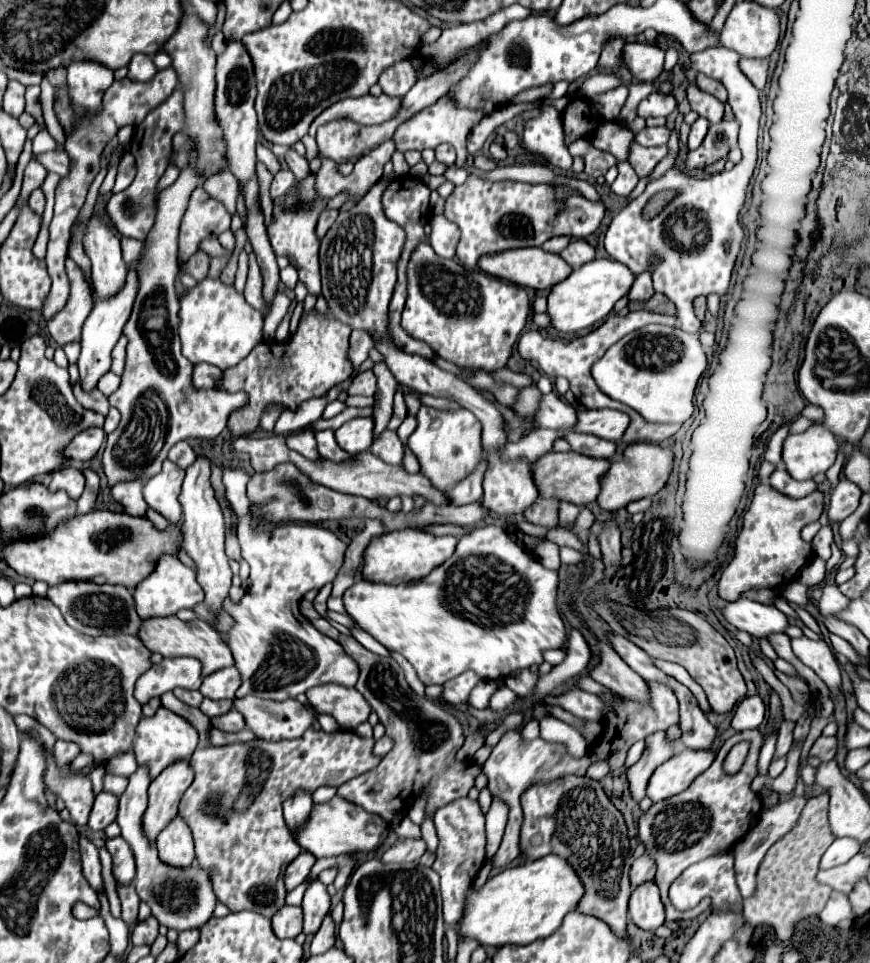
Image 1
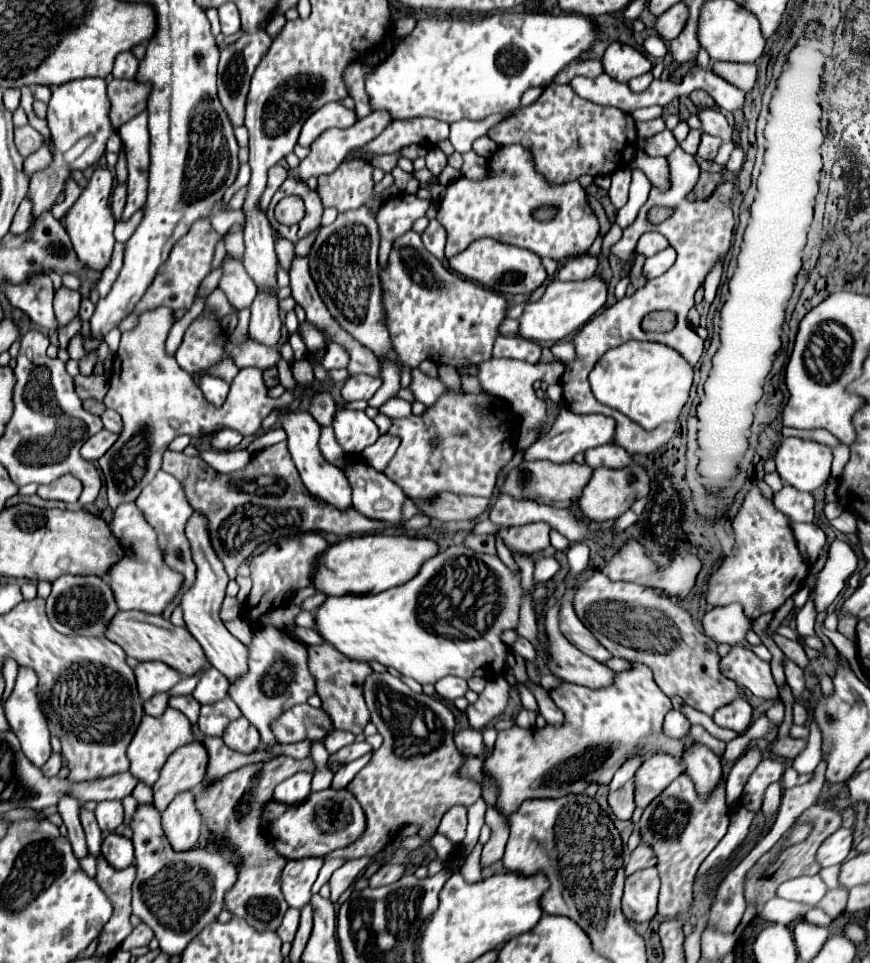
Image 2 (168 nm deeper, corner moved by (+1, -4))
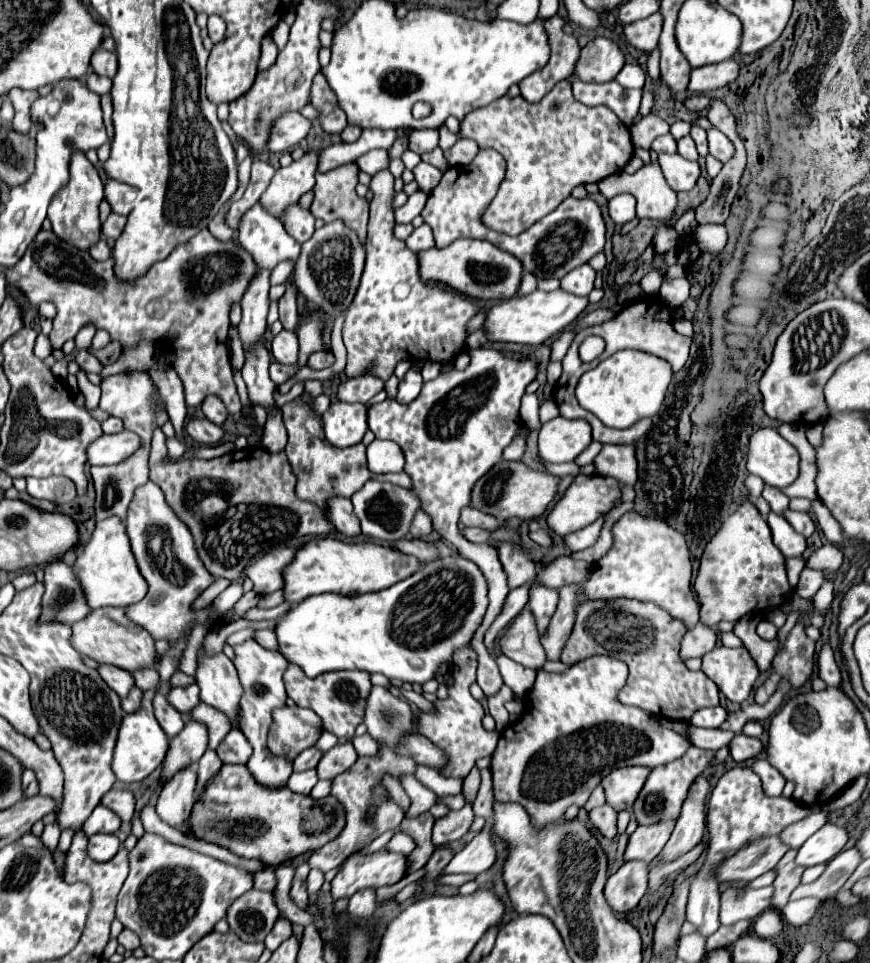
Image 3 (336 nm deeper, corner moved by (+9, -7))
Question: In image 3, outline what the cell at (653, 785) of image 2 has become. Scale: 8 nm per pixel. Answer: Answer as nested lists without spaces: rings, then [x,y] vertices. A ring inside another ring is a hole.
[[[625,766],[609,772],[609,776],[601,782],[607,794],[607,804],[611,804],[617,812],[631,812],[631,806],[643,790],[649,772],[651,768],[645,766]]]

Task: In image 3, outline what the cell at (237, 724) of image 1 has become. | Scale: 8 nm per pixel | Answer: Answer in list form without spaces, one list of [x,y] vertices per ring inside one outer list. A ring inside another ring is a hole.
[[[233,728],[219,744],[217,754],[225,764],[245,764],[251,756],[251,744],[239,728]]]

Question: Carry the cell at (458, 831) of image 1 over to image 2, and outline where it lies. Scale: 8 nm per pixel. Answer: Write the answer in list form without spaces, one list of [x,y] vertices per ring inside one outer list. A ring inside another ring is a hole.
[[[451,807],[443,815],[437,831],[441,835],[445,835],[447,839],[451,839],[455,845],[459,845],[465,837],[465,827],[467,827],[467,809],[465,807]]]

